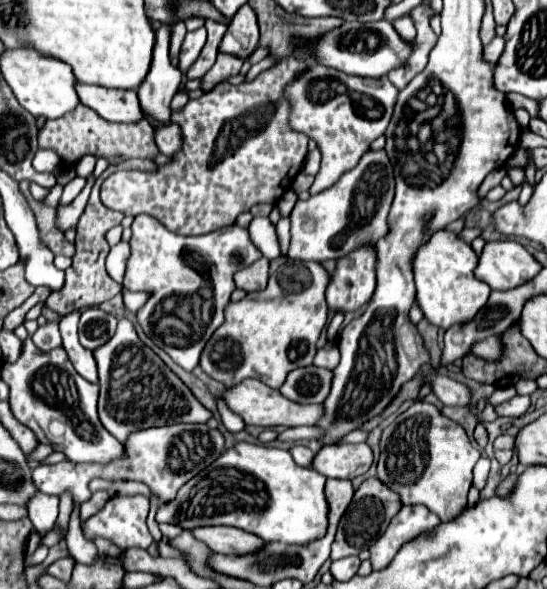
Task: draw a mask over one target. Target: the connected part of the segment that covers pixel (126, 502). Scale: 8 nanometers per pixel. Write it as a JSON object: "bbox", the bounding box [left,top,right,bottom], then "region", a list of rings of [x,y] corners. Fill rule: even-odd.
{"bbox":[82,494,154,550],"region":[[[142,494],[114,496],[114,498],[110,498],[106,502],[106,506],[98,514],[94,514],[88,520],[84,520],[82,532],[84,532],[86,540],[90,540],[90,542],[94,538],[106,538],[106,540],[114,542],[122,550],[128,550],[128,548],[148,548],[154,538],[148,532],[146,516],[148,516],[148,498],[146,496],[142,496]]]}

